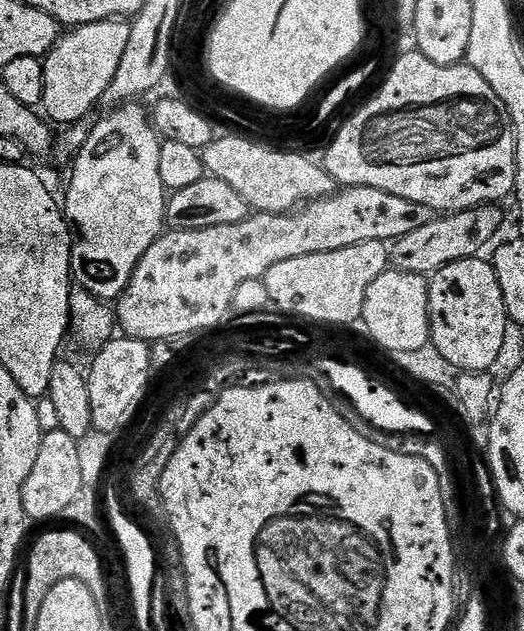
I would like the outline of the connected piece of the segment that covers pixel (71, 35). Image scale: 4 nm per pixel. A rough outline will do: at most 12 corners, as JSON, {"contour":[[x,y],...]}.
{"contour":[[130,23],[62,33],[43,61],[43,114],[72,124],[98,109]]}

